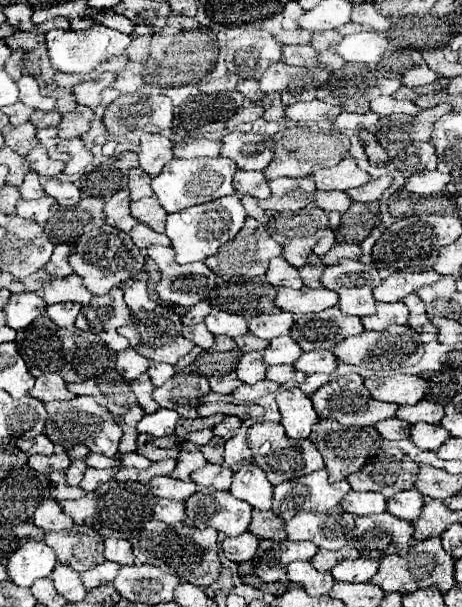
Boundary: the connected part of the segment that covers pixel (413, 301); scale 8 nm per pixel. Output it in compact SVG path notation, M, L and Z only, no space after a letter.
M410 293L408 297L404 297L402 303L408 305L408 309L410 309L408 325L412 329L416 329L416 333L438 333L436 327L430 323L430 317L424 311L424 301L420 301L420 297L416 293Z

